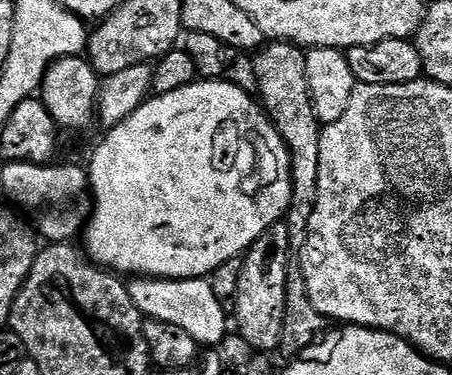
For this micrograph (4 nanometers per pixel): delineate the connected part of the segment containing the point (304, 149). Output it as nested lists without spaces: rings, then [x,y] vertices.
[[[269,41],[255,55],[254,72],[258,76],[256,94],[263,105],[264,113],[286,144],[292,165],[292,199],[286,215],[288,244],[291,247],[288,252],[288,299],[280,350],[283,353],[296,354],[299,350],[314,345],[323,336],[324,329],[330,326],[329,319],[320,314],[318,308],[314,308],[306,292],[299,252],[306,244],[310,216],[318,200],[318,148],[322,127],[318,116],[314,116],[310,80],[306,80],[306,53],[301,47],[294,46],[291,42]]]

